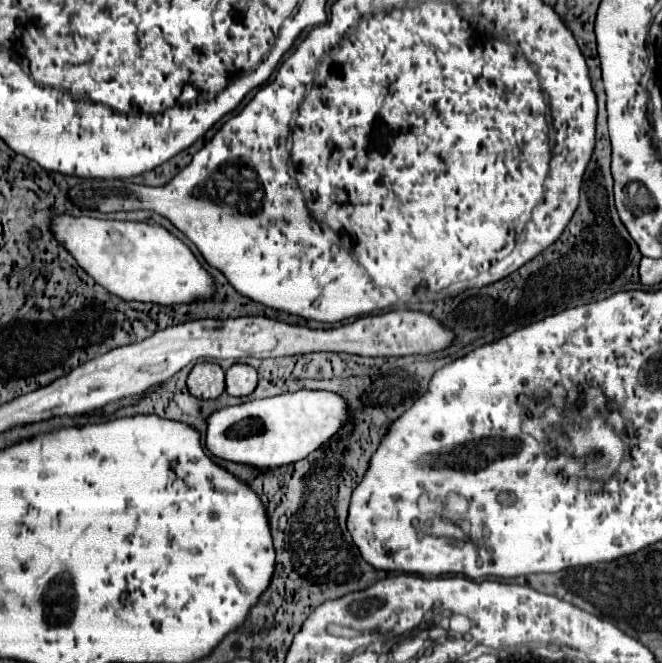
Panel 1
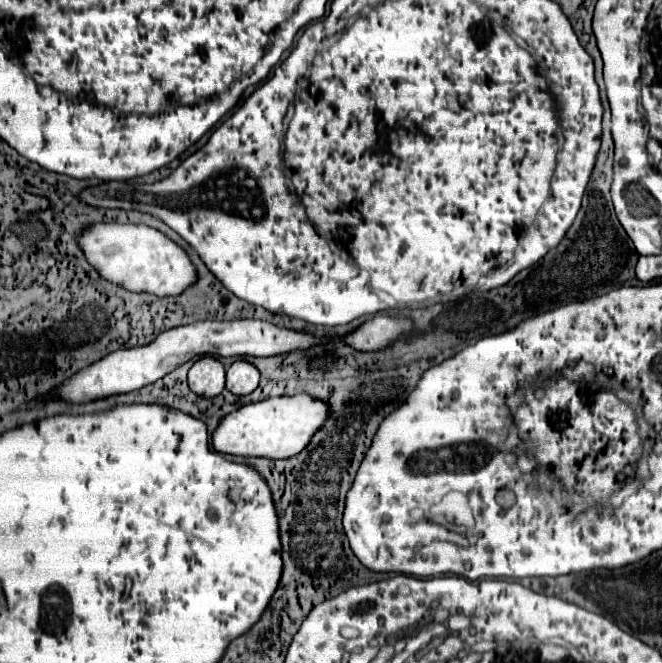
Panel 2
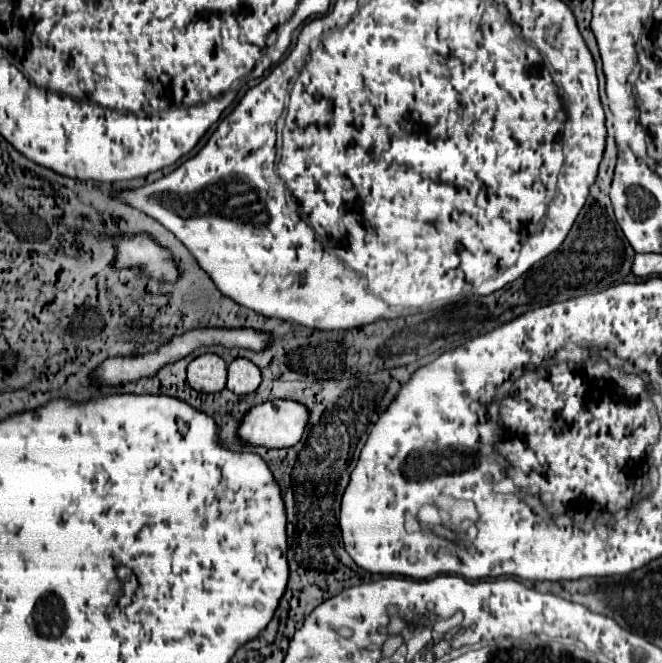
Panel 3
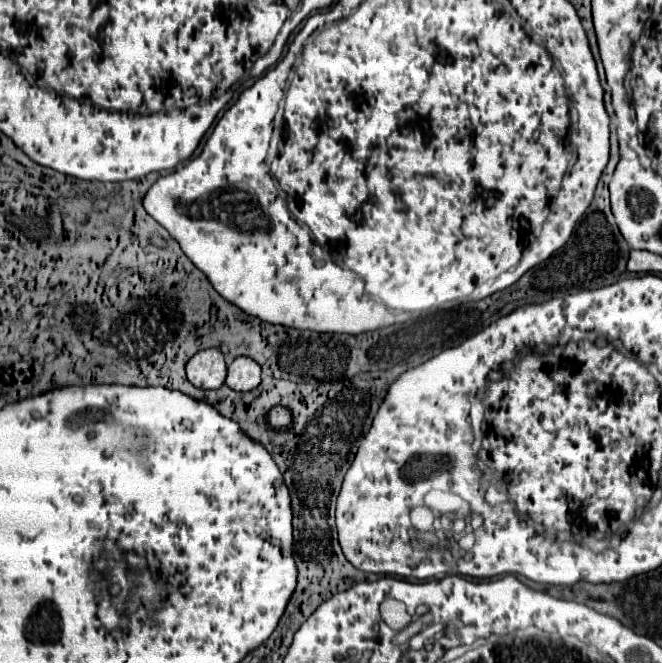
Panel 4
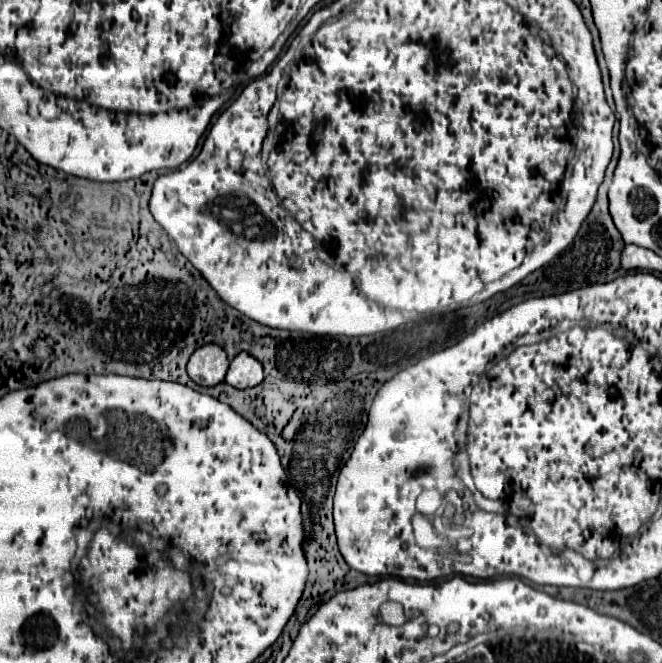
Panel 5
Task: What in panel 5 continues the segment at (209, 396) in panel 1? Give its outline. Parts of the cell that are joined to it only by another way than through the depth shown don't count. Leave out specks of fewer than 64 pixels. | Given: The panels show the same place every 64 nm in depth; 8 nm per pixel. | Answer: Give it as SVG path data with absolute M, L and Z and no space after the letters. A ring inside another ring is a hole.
M204 344L188 360L188 376L200 386L222 384L228 372L228 356L216 344Z

